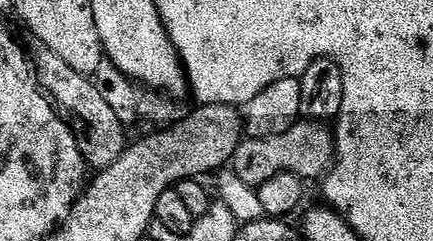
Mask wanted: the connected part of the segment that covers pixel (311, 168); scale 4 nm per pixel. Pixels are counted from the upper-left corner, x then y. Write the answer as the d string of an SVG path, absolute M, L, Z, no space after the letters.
M304 119L292 125L290 131L282 131L282 135L241 140L230 162L230 169L236 172L235 180L244 185L258 187L266 183L266 179L274 179L274 175L279 173L292 173L301 179L323 178L331 168L336 151L333 130L328 128L327 124Z

